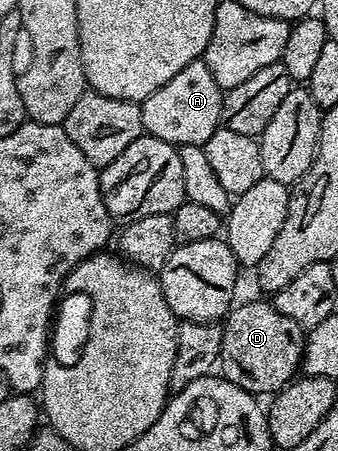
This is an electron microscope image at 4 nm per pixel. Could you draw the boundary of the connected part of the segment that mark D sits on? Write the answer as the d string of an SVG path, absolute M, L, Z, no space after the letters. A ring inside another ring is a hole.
M250 300L231 307L221 321L220 372L236 386L255 394L277 394L299 375L307 333L292 318L280 314L273 303Z

